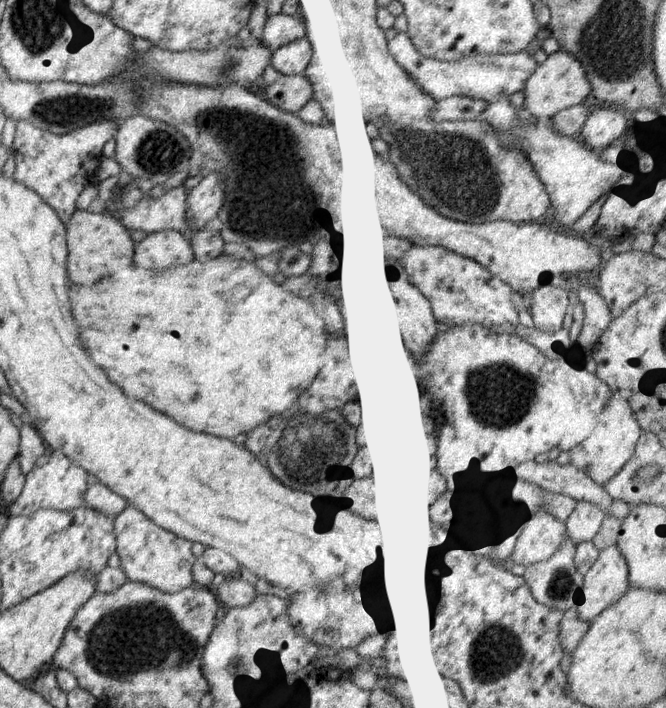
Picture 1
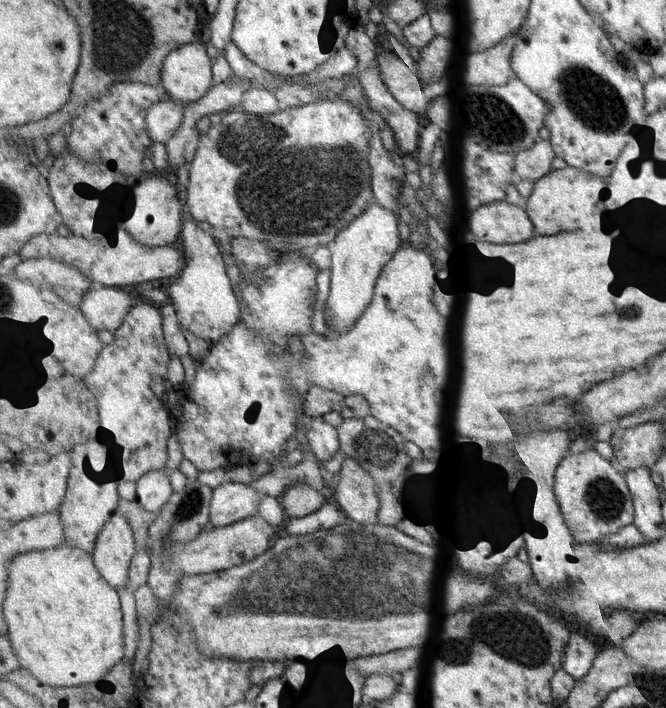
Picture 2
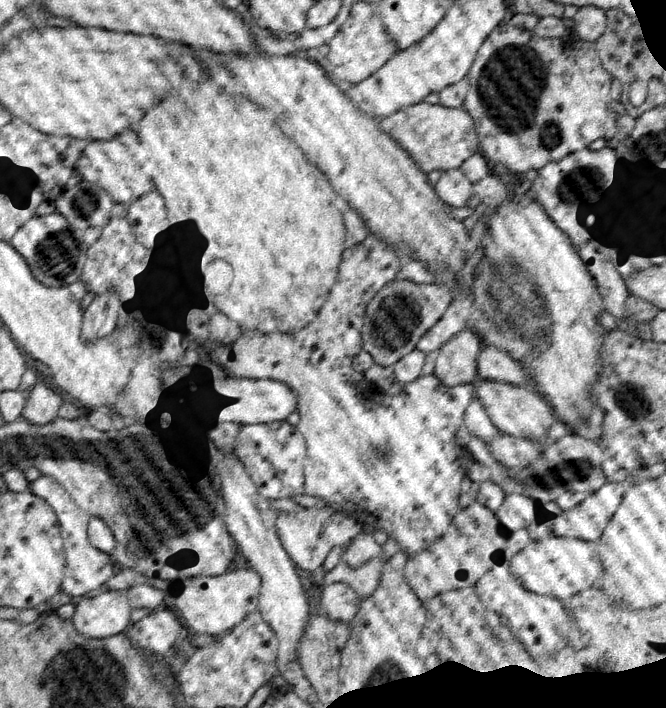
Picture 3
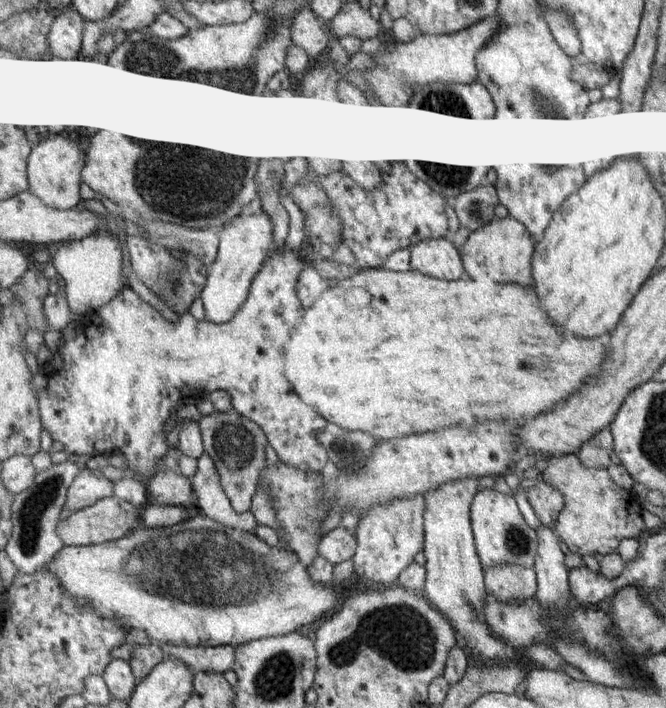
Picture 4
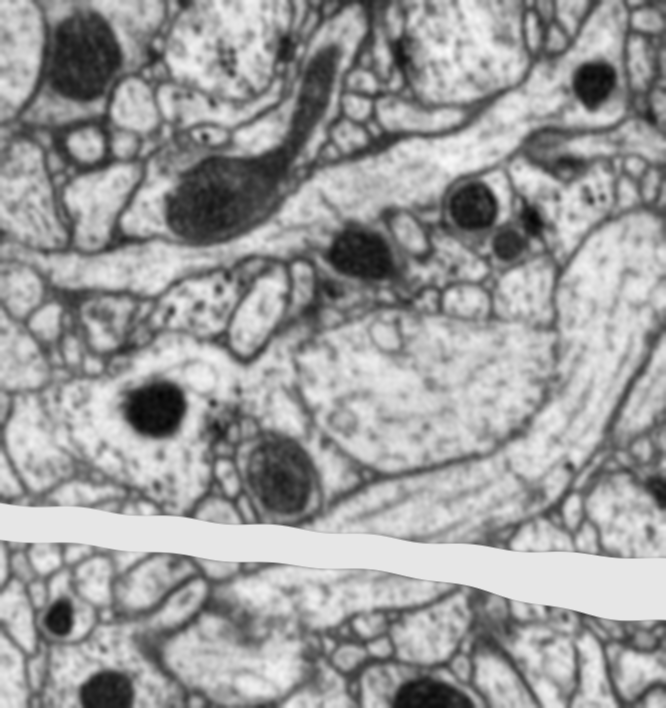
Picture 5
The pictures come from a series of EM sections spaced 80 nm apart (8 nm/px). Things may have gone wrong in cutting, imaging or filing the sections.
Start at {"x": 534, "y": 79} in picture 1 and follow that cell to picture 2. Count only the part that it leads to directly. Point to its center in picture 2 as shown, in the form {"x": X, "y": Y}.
{"x": 187, "y": 74}

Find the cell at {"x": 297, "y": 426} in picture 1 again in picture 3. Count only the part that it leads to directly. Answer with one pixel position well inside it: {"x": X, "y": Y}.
{"x": 394, "y": 319}

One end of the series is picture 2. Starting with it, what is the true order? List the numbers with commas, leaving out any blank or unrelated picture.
2, 4, 3, 5, 1

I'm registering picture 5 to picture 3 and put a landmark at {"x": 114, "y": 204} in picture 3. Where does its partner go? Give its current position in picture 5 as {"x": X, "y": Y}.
{"x": 499, "y": 271}

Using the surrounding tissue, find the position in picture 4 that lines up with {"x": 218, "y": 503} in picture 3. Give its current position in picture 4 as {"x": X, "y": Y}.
{"x": 148, "y": 206}

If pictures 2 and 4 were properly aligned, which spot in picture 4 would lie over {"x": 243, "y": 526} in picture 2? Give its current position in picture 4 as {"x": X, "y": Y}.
{"x": 106, "y": 508}

